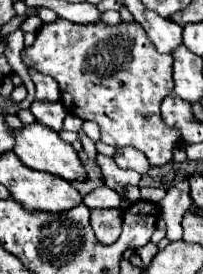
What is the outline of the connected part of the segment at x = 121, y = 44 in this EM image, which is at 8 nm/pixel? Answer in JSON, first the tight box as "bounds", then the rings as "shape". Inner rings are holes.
{"bounds":[23,19,183,165],"shape":[[[67,19],[45,23],[37,31],[35,43],[23,51],[23,61],[27,67],[53,77],[59,83],[61,103],[67,113],[85,121],[95,121],[101,127],[103,143],[113,145],[115,149],[131,145],[139,149],[151,165],[167,165],[173,161],[173,147],[183,139],[177,129],[165,125],[159,109],[161,101],[173,91],[173,57],[159,53],[137,21],[121,21],[115,27],[101,21],[81,25]]]}

